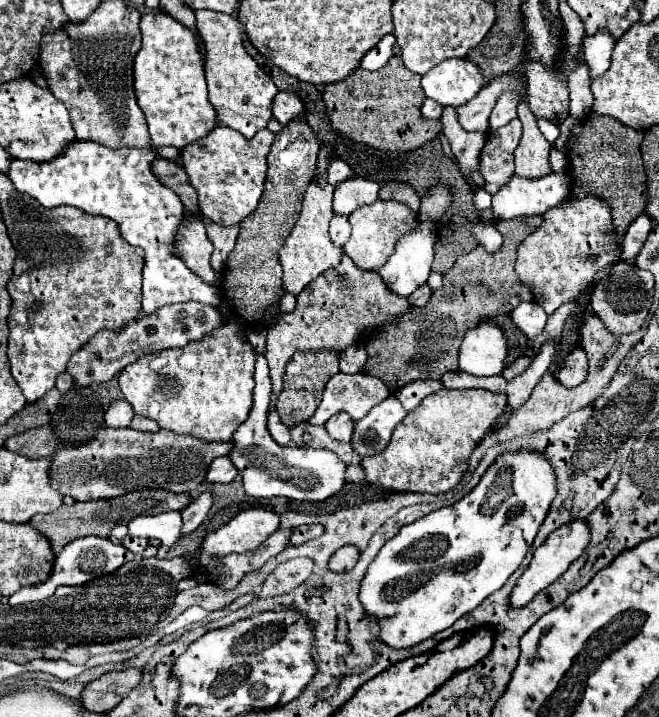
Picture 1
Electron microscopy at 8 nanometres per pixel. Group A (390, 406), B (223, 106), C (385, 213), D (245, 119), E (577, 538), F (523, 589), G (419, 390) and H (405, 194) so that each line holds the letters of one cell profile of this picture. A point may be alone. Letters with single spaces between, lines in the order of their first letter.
A
B D
C
E F
G
H

